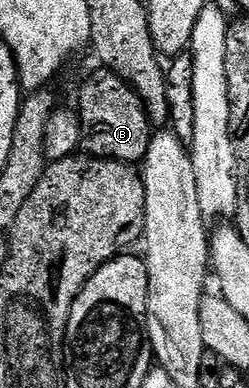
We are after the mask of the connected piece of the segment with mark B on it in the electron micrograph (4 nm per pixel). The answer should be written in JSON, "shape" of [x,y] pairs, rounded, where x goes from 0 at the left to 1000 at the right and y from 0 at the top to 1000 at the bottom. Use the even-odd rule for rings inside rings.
{"shape":[[[414,173],[390,180],[390,188],[369,188],[341,204],[337,222],[321,229],[321,271],[313,268],[329,317],[321,384],[361,405],[406,405],[430,415],[498,415],[514,425],[542,428],[574,418],[618,351],[618,325],[594,307],[578,258],[546,242],[546,227],[534,219],[510,219],[470,188],[450,188]]]}

